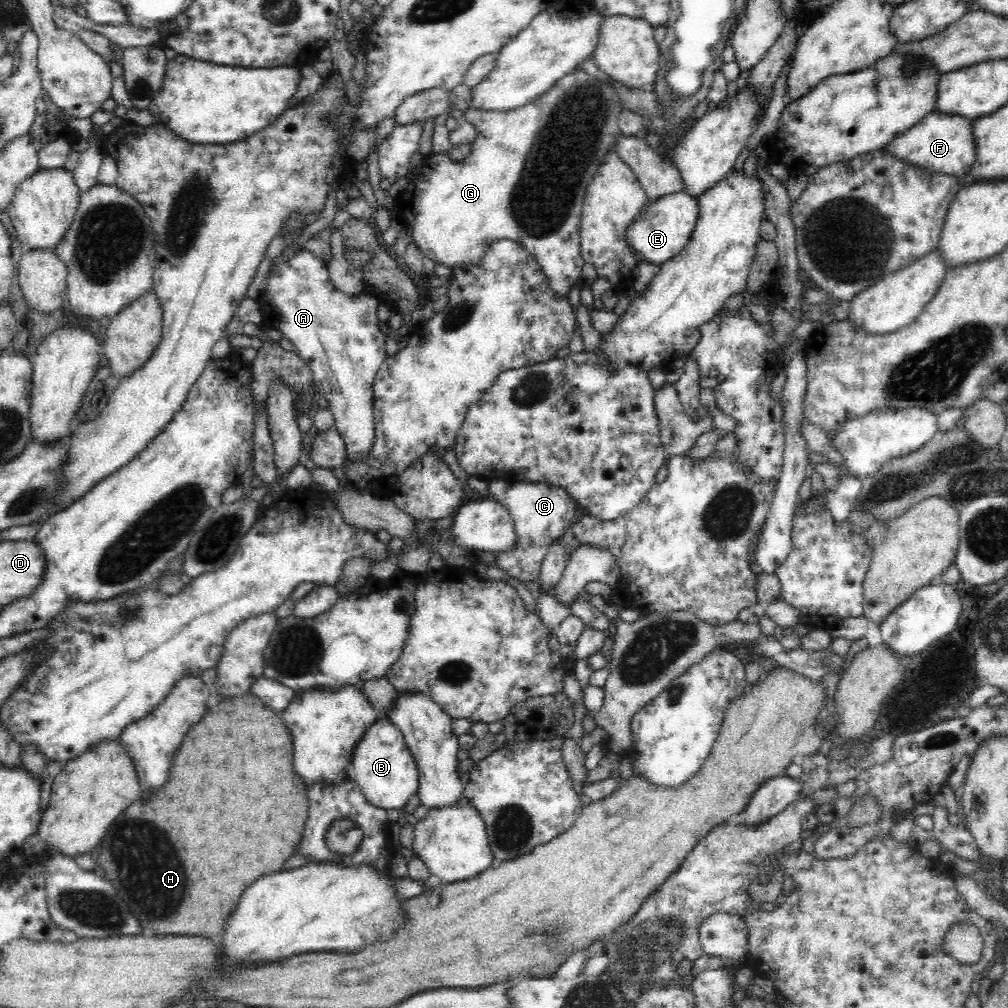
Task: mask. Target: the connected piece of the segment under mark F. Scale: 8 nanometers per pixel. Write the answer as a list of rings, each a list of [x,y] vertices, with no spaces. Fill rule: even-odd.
[[[938,110],[930,111],[906,132],[894,137],[886,146],[887,152],[913,164],[939,174],[964,177],[975,164],[975,139],[971,132],[972,120]]]

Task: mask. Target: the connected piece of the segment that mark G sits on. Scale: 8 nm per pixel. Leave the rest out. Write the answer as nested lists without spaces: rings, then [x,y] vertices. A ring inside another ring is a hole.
[[[578,67],[575,71],[563,76],[550,90],[543,92],[540,96],[521,107],[509,111],[502,110],[468,110],[465,112],[464,120],[476,127],[476,136],[472,144],[472,152],[462,161],[450,159],[448,153],[433,153],[425,157],[425,164],[418,176],[407,184],[407,187],[394,198],[395,204],[393,212],[399,218],[404,228],[410,226],[414,234],[414,245],[420,249],[424,257],[428,257],[435,262],[444,264],[450,269],[468,269],[471,265],[478,264],[485,256],[487,249],[497,241],[509,239],[518,242],[530,256],[538,261],[538,266],[550,281],[550,288],[558,297],[566,297],[574,285],[584,288],[582,282],[583,259],[580,253],[579,224],[581,220],[583,202],[586,196],[587,186],[598,172],[599,166],[603,163],[605,156],[615,150],[617,138],[622,135],[619,129],[618,114],[622,112],[622,103],[618,99],[617,93],[609,83],[604,82],[603,78],[589,75]]]

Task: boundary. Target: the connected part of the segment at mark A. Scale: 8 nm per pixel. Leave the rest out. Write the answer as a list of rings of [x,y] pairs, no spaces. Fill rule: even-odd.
[[[306,249],[288,262],[272,264],[268,285],[264,289],[264,302],[276,316],[278,330],[294,344],[296,354],[312,369],[316,392],[329,402],[328,409],[335,420],[334,429],[344,443],[345,464],[362,464],[375,440],[373,387],[378,370],[389,357],[386,353],[386,335],[382,333],[377,318],[379,301],[363,291],[346,294],[337,289],[331,281],[327,265]]]

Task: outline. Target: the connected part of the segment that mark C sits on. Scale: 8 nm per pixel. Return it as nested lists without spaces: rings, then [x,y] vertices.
[[[494,479],[488,481],[486,485],[488,485],[488,496],[491,494],[494,500],[508,509],[516,533],[514,547],[510,548],[510,551],[493,553],[492,566],[497,566],[509,576],[522,582],[536,582],[550,544],[568,532],[570,524],[574,524],[580,518],[581,512],[573,506],[572,497],[557,484]]]

